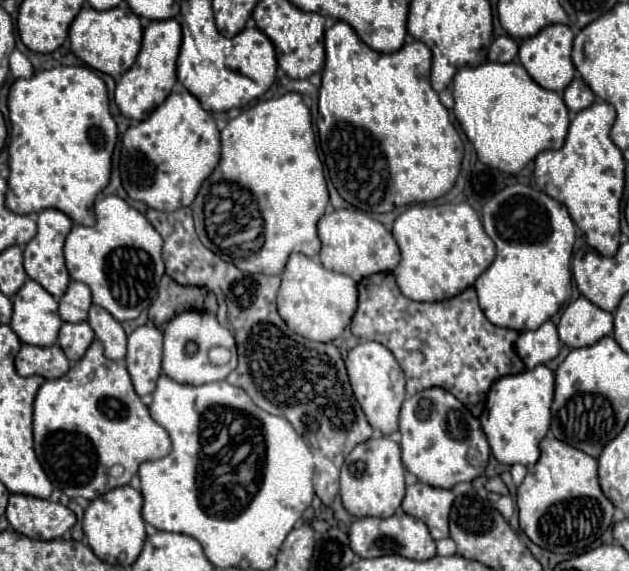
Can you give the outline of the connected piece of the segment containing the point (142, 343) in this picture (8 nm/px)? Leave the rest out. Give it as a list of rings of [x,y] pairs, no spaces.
[[[153,324],[139,326],[127,340],[125,362],[139,396],[155,390],[155,382],[161,374],[161,350],[163,334]]]

